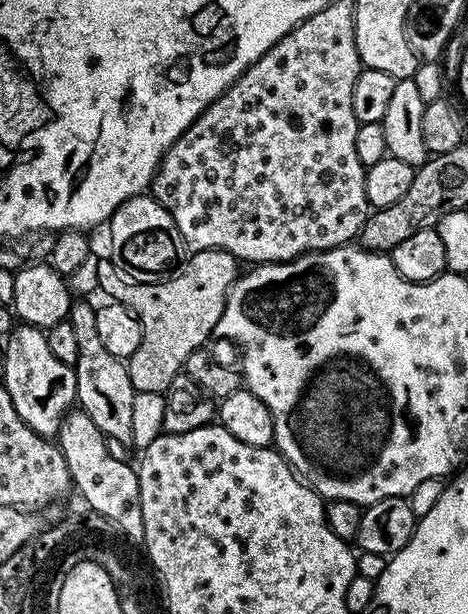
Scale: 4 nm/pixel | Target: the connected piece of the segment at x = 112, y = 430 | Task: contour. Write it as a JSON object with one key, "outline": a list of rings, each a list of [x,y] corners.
{"outline":[[[88,301],[73,302],[68,311],[67,322],[74,329],[74,337],[78,341],[78,361],[74,364],[76,369],[76,403],[79,410],[91,417],[94,425],[102,429],[102,433],[114,441],[122,441],[128,445],[132,442],[132,418],[134,410],[134,397],[136,386],[128,372],[128,364],[123,359],[114,357],[102,345],[98,334],[98,317],[96,307]]]}

